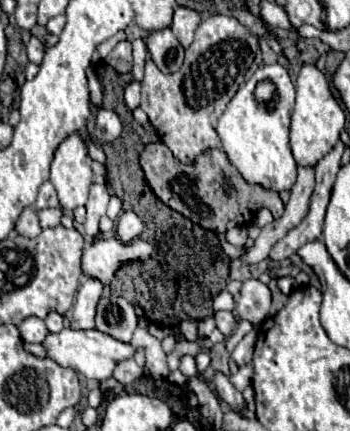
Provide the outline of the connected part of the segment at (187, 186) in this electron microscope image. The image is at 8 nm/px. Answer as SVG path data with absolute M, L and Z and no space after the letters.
M161 141L147 143L143 153L139 155L141 169L145 171L147 185L155 193L159 201L163 201L169 209L181 213L193 223L211 229L215 233L225 233L229 221L237 225L251 225L257 209L267 207L275 219L283 215L283 201L279 193L263 189L261 185L247 183L241 173L231 165L223 149L209 149L195 159L191 165L183 165Z

